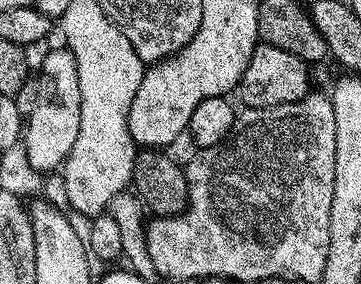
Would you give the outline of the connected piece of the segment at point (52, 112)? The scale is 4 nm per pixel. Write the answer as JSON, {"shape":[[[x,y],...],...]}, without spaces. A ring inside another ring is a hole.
{"shape":[[[60,46],[43,60],[43,76],[47,81],[39,88],[39,101],[31,108],[31,120],[25,124],[25,145],[28,161],[36,173],[51,172],[60,167],[77,142],[79,129],[79,87],[75,59],[66,47]]]}

